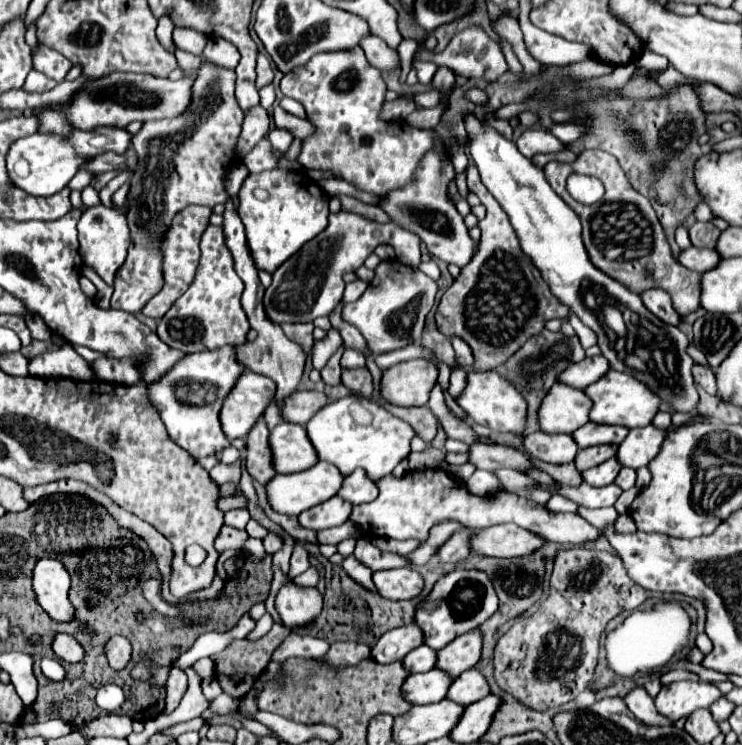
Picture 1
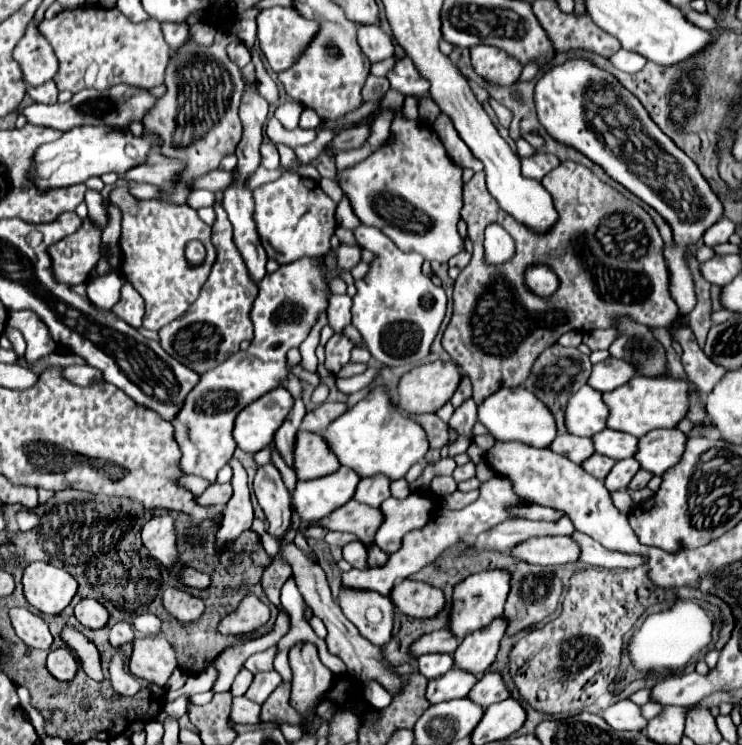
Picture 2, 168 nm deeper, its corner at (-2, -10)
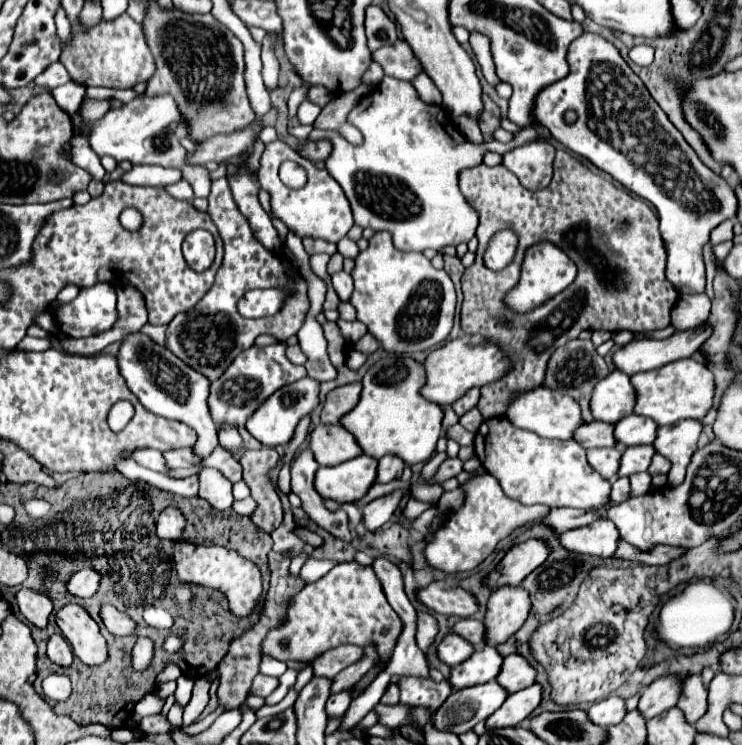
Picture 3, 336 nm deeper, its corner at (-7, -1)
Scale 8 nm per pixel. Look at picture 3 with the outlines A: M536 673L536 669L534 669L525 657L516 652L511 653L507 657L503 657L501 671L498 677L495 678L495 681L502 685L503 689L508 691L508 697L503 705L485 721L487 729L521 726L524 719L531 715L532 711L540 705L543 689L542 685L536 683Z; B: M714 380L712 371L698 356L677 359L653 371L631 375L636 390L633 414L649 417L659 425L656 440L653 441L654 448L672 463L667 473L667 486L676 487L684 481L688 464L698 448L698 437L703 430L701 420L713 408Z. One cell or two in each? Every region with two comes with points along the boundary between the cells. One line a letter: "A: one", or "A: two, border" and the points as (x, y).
A: two, border (535, 683), (521, 689), (508, 694)
B: two, border (700, 420), (684, 418), (671, 424), (659, 426)

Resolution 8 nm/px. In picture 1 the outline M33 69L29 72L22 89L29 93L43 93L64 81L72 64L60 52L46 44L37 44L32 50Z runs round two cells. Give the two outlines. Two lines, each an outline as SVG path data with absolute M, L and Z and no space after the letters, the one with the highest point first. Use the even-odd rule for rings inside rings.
M41 43L32 50L32 65L37 72L42 72L49 79L58 83L64 81L72 66L60 52L56 52L55 49L49 48L49 45Z
M31 69L22 89L29 93L43 93L57 87L57 83L55 80L49 79L48 76L45 76L42 72Z

